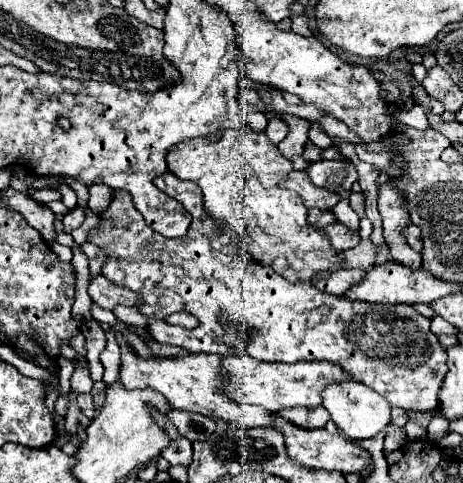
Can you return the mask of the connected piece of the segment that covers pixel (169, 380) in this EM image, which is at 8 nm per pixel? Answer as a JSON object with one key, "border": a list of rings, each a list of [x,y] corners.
{"border":[[[116,332],[116,340],[118,340],[120,350],[122,350],[120,382],[122,382],[122,386],[126,386],[126,390],[148,388],[150,386],[168,400],[170,408],[198,412],[198,414],[204,414],[204,416],[220,416],[224,420],[234,422],[240,428],[270,426],[270,422],[272,422],[270,412],[254,412],[256,408],[252,408],[252,412],[246,412],[248,410],[246,406],[234,404],[220,390],[220,386],[222,386],[222,380],[220,380],[220,374],[222,374],[220,360],[222,360],[222,356],[218,356],[218,354],[184,354],[184,356],[174,356],[174,358],[160,358],[160,356],[140,358],[122,334]]]}

